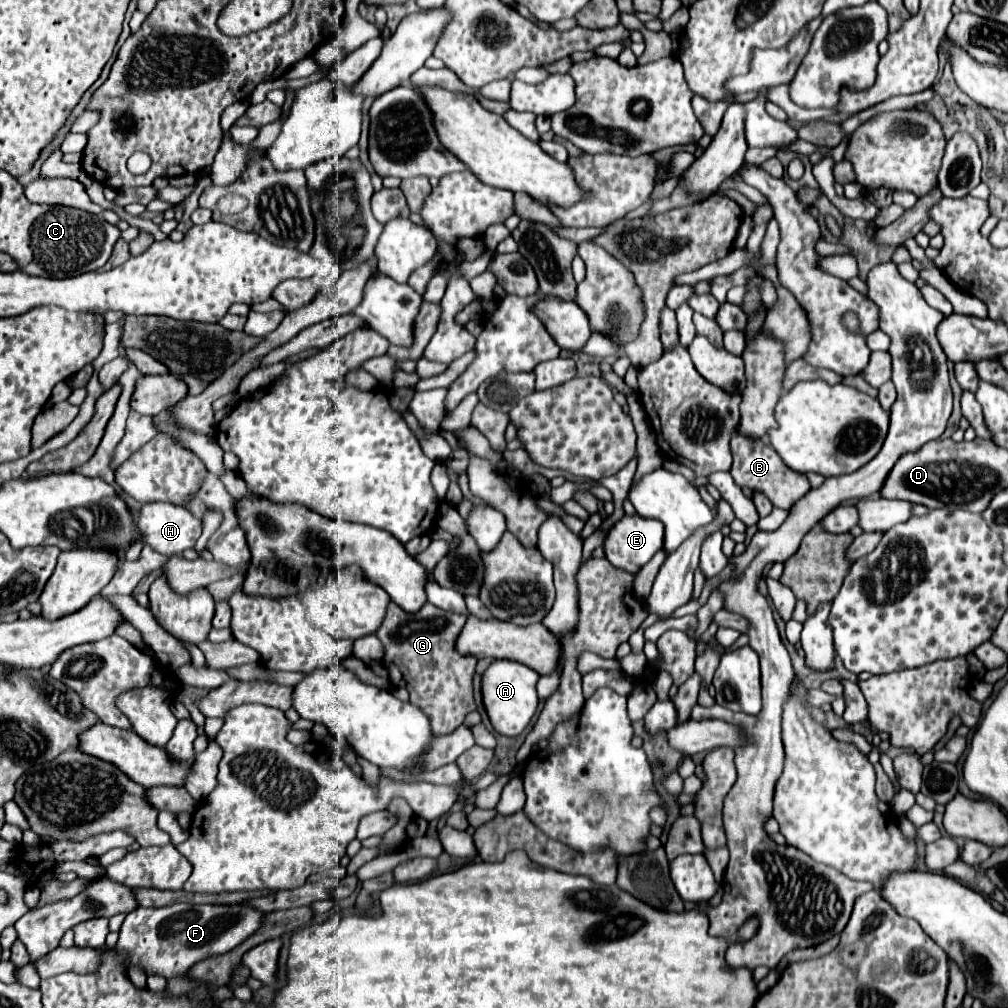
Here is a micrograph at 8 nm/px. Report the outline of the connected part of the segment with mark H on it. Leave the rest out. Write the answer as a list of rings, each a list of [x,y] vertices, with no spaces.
[[[171,503],[143,505],[137,527],[145,535],[143,543],[161,555],[181,555],[193,547],[201,535],[201,519],[191,515],[185,507]]]

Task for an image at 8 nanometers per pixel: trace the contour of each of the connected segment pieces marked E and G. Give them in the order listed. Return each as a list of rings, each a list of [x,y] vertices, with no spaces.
[[[625,515],[605,537],[607,561],[627,573],[637,573],[663,547],[663,527],[653,519]]]
[[[389,603],[381,629],[375,631],[383,643],[383,667],[389,671],[389,679],[395,685],[405,685],[411,695],[411,703],[421,707],[433,725],[435,735],[449,735],[463,719],[477,709],[473,699],[473,675],[477,659],[461,655],[457,651],[457,637],[467,617],[423,605],[417,613],[405,613],[395,603]]]

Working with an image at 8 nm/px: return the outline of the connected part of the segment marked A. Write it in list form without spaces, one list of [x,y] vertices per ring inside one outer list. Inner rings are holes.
[[[505,659],[505,661],[493,661],[489,665],[489,669],[483,673],[481,691],[483,691],[483,703],[487,715],[497,733],[507,737],[517,737],[529,725],[539,705],[539,695],[535,689],[537,681],[539,681],[539,673],[519,661]]]

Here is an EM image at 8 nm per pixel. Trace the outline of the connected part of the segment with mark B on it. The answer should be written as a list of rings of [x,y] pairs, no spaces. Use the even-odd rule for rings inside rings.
[[[739,429],[733,433],[731,453],[733,453],[731,475],[733,475],[735,483],[739,487],[749,487],[757,493],[763,493],[773,503],[773,507],[791,509],[793,503],[797,503],[811,489],[811,483],[807,483],[807,475],[791,471],[767,443],[763,443],[761,439],[743,437],[739,433]]]

